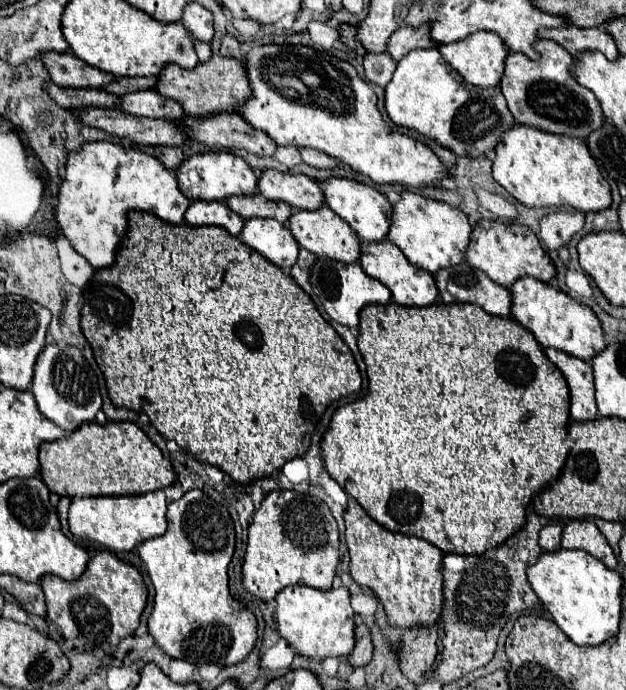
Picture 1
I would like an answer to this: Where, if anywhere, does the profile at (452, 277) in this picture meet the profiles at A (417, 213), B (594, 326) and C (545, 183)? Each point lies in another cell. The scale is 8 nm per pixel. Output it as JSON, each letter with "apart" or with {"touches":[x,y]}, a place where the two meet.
{"A":{"touches":[449,265]},"B":{"touches":[511,301]},"C":"apart"}

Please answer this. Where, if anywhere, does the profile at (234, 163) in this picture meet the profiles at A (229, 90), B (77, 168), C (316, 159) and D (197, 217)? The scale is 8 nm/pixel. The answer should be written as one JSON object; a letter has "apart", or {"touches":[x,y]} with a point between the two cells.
{"A":"apart","B":{"touches":[181,190]},"C":"apart","D":{"touches":[208,200]}}

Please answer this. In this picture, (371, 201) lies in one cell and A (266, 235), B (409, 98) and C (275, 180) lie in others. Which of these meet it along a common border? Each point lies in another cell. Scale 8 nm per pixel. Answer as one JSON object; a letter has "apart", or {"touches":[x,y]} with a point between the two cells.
{"A":"apart","B":"apart","C":{"touches":[322,192]}}

